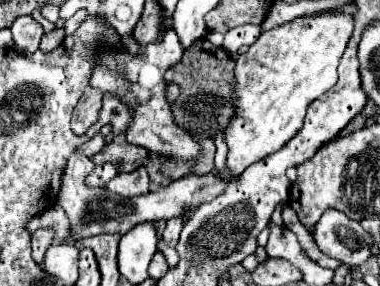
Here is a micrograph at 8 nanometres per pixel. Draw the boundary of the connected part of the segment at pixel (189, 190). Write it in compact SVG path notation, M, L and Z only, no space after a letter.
M72 154L68 158L68 166L62 176L62 186L56 198L56 204L64 208L68 220L70 220L70 236L66 236L64 244L74 244L82 238L96 236L96 234L126 234L136 224L142 222L154 222L154 220L170 220L174 216L180 216L180 208L188 208L188 204L196 204L196 208L208 200L214 200L228 184L220 184L216 180L216 172L210 172L208 176L192 176L192 180L176 180L176 184L162 186L158 190L150 190L144 196L132 196L124 198L118 196L114 200L114 194L106 188L90 188L84 184L84 178L94 170L94 164L90 158Z

